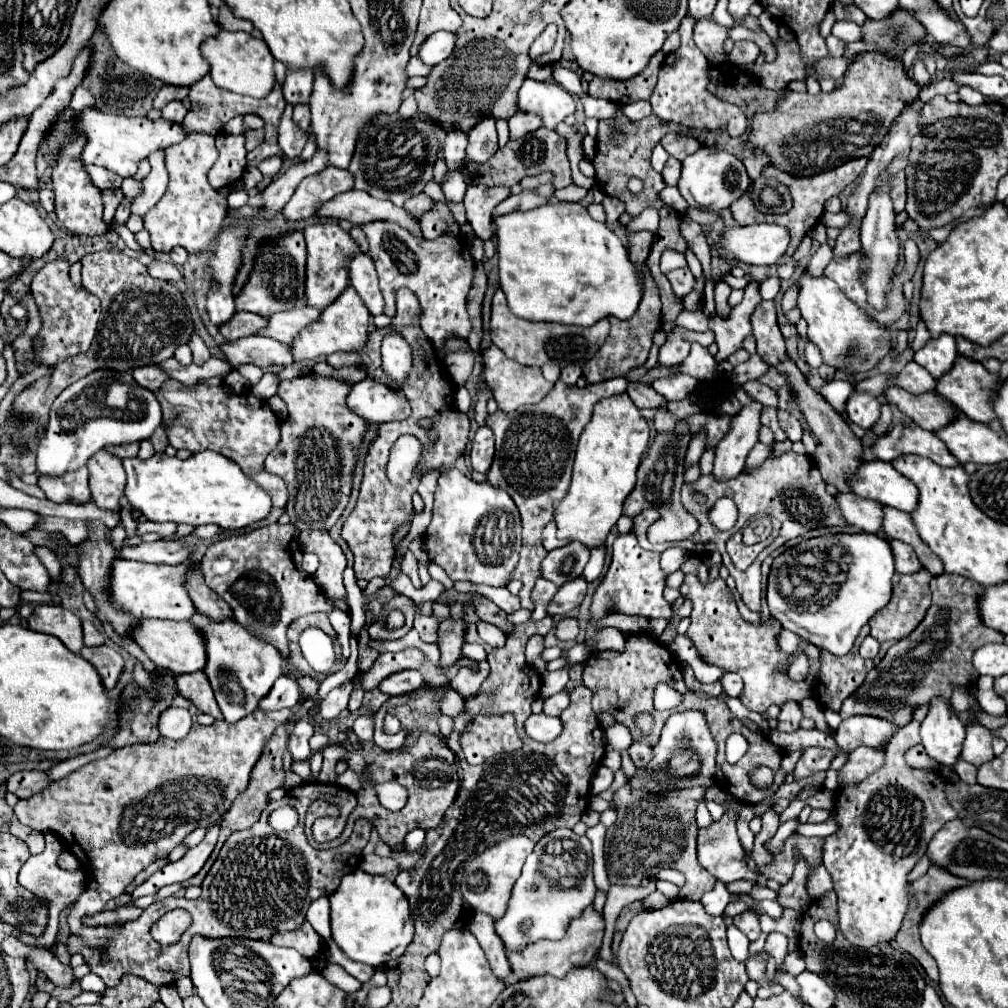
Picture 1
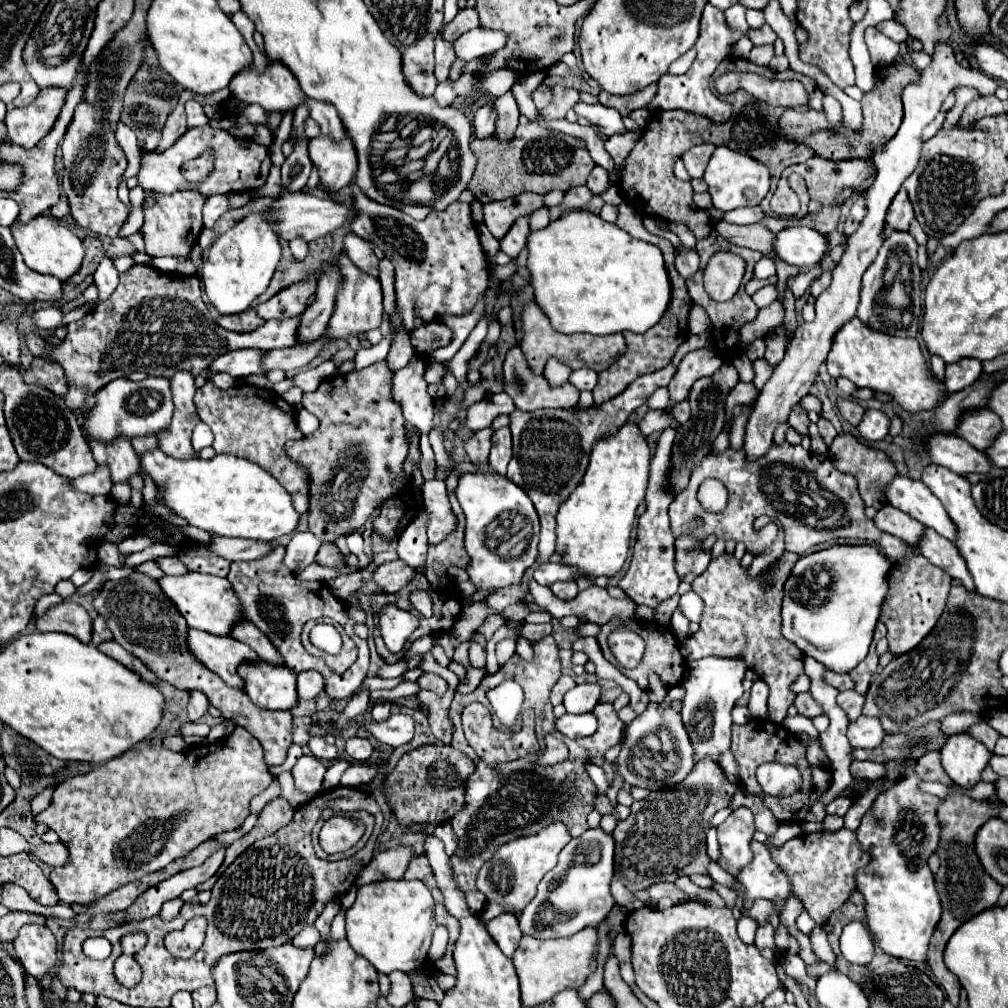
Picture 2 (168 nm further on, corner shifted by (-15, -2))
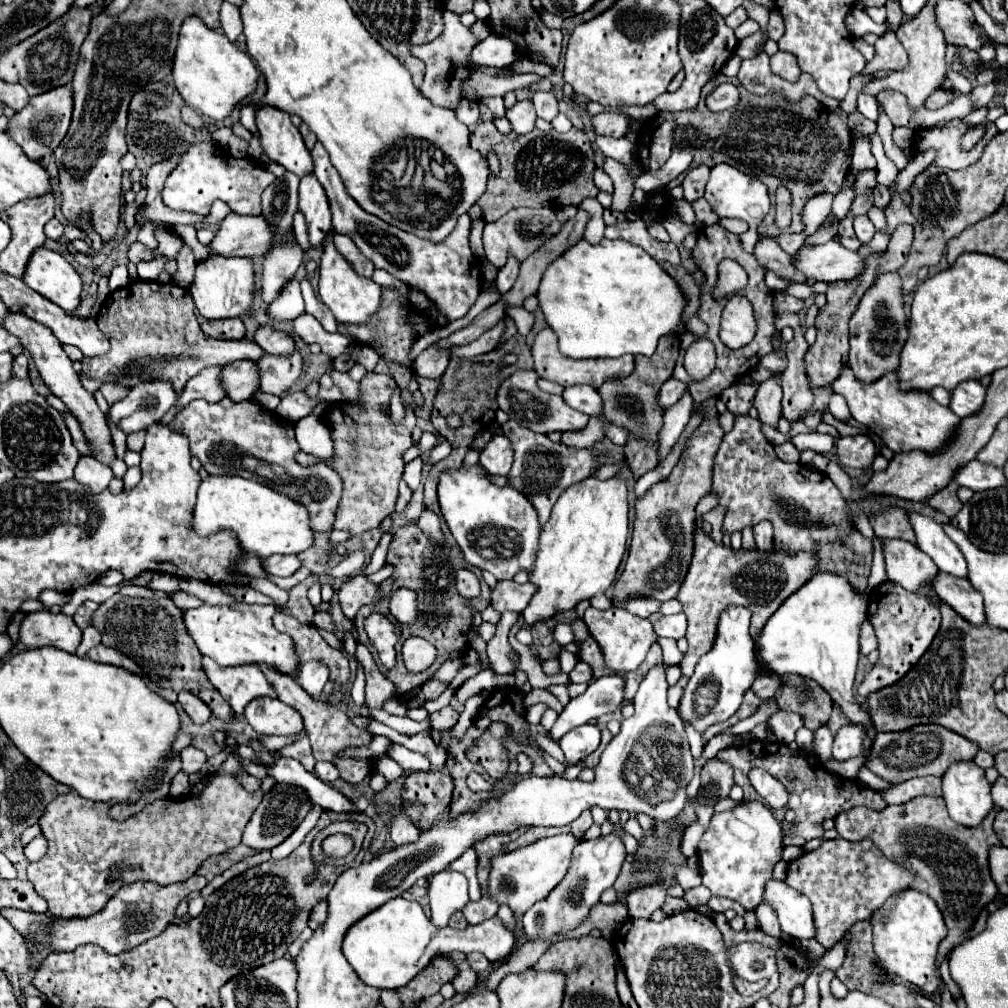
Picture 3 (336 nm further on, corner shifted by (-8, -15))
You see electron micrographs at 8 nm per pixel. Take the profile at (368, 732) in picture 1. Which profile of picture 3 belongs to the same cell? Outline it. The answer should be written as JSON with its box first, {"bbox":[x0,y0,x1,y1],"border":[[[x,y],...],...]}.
{"bbox":[357,644,395,710],"border":[[[357,644],[357,658],[363,662],[365,678],[367,678],[365,704],[369,710],[381,710],[383,704],[395,696],[395,684],[379,672],[371,652],[363,644]]]}

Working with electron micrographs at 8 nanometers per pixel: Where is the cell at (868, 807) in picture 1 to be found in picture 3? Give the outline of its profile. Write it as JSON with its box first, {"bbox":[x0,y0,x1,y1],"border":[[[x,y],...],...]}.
{"bbox":[869,888,945,994],"border":[[[905,888],[889,896],[887,902],[873,912],[869,922],[873,926],[873,948],[879,964],[927,994],[937,992],[939,972],[935,970],[935,956],[939,942],[945,938],[945,922],[937,904],[927,894],[915,888]]]}

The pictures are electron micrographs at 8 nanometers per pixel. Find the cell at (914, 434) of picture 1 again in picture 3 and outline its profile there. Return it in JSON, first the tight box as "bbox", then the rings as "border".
{"bbox":[953,460,1005,492],"border":[[[971,460],[969,464],[963,464],[961,468],[957,468],[953,480],[959,486],[971,488],[973,492],[999,488],[1005,484],[1005,476],[1003,476],[1001,468],[991,466],[991,464],[983,464],[979,460]]]}

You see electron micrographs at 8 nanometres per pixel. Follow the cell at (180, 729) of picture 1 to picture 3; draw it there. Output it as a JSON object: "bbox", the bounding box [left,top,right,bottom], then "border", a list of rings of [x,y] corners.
{"bbox":[179,692,211,724],"border":[[[185,692],[179,694],[179,704],[195,724],[205,724],[211,718],[211,710],[207,708],[207,704],[203,700],[191,696],[189,692],[187,694]]]}

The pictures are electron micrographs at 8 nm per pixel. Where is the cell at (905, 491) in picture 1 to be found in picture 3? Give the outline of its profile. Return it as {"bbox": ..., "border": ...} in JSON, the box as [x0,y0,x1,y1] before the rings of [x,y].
{"bbox":[907,510,967,578],"border":[[[909,510],[907,518],[909,518],[909,524],[913,526],[917,546],[933,558],[937,568],[953,576],[965,578],[967,576],[965,558],[957,548],[957,544],[945,534],[941,524],[937,524],[931,516],[923,516],[915,510]]]}

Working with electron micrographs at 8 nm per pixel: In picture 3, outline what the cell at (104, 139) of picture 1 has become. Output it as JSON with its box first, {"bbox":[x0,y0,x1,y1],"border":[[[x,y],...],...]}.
{"bbox":[163,142,275,214],"border":[[[197,142],[191,144],[183,154],[177,168],[169,174],[163,188],[163,202],[173,210],[189,210],[197,214],[207,214],[215,200],[223,200],[237,214],[261,214],[261,192],[275,180],[275,176],[251,158],[233,158],[219,150],[215,144]]]}

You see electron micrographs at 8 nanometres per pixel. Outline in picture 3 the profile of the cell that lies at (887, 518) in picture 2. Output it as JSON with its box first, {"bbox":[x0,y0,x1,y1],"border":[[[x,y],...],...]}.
{"bbox":[883,538,937,592],"border":[[[883,538],[883,554],[887,566],[887,578],[899,586],[915,592],[919,584],[931,584],[937,574],[933,560],[921,552],[915,544],[899,538]]]}

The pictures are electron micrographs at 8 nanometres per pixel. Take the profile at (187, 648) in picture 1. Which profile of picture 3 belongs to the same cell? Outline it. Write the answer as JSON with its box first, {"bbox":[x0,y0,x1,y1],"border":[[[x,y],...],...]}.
{"bbox":[203,656,275,714],"border":[[[203,656],[203,672],[209,682],[221,692],[235,714],[243,714],[245,706],[259,696],[275,698],[271,684],[265,680],[263,672],[253,664],[241,666],[219,666],[213,658]]]}

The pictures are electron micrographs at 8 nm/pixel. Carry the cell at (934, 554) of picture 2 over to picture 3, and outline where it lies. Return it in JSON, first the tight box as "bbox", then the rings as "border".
{"bbox":[933,570,985,624],"border":[[[939,570],[933,578],[933,588],[943,602],[947,602],[957,614],[961,614],[971,624],[985,622],[981,594],[975,592],[967,578],[957,578],[953,574]]]}

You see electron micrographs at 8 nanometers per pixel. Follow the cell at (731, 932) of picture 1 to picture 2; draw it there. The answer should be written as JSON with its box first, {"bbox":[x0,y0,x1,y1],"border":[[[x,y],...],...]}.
{"bbox":[738,913,758,943],"border":[[[742,913],[742,917],[738,919],[738,935],[740,935],[740,939],[742,939],[744,943],[754,943],[756,927],[758,927],[756,919],[750,917],[750,915],[746,915],[746,913]]]}

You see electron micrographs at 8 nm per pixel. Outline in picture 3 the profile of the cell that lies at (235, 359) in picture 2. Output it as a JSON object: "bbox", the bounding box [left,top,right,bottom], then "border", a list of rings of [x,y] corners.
{"bbox":[177,366,225,408],"border":[[[213,366],[213,368],[205,368],[201,374],[193,376],[189,380],[189,384],[185,384],[185,392],[181,392],[181,398],[177,400],[177,404],[181,408],[185,408],[191,400],[195,398],[203,398],[209,402],[217,402],[225,396],[225,388],[221,382],[221,366]]]}

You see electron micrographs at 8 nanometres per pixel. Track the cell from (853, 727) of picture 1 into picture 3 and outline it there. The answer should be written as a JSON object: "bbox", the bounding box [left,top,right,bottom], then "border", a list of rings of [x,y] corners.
{"bbox":[833,724,865,760],"border":[[[847,724],[843,726],[833,742],[833,758],[849,760],[861,754],[865,740],[865,728],[861,724]]]}

